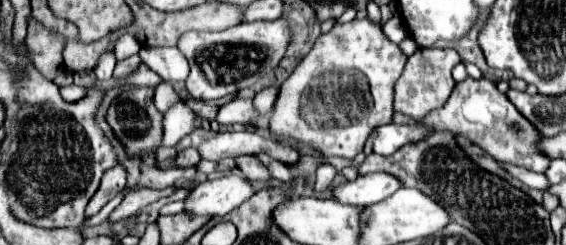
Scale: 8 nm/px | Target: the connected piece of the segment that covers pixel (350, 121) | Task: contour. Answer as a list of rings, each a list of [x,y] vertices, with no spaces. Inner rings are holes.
[[[368,18],[334,26],[314,42],[310,54],[282,82],[270,116],[270,134],[304,142],[324,158],[340,156],[352,160],[362,152],[374,128],[392,122],[394,84],[406,60],[400,48]],[[334,84],[338,90],[326,90]]]

